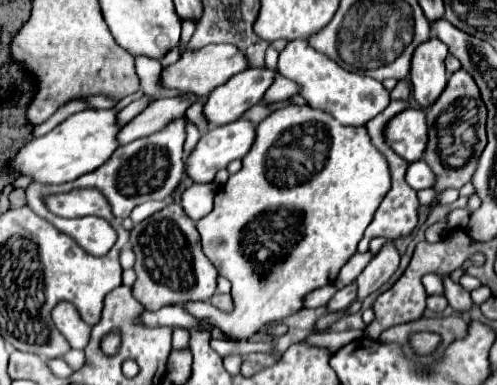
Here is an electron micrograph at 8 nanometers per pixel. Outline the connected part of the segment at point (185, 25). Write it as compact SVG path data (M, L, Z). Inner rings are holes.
M184 20L182 21L182 30L181 30L181 38L180 38L180 51L183 52L185 50L185 44L189 42L191 36L194 34L196 28L196 23L192 20Z

